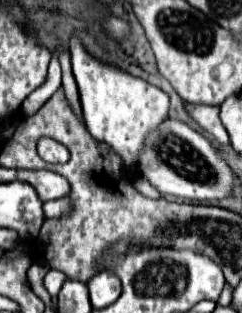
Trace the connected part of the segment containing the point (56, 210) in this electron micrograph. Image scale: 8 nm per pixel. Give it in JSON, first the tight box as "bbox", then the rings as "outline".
{"bbox":[42,199,68,217],"outline":[[[62,199],[48,201],[48,203],[42,205],[42,209],[44,209],[46,217],[60,217],[68,209],[68,201],[62,201]]]}

